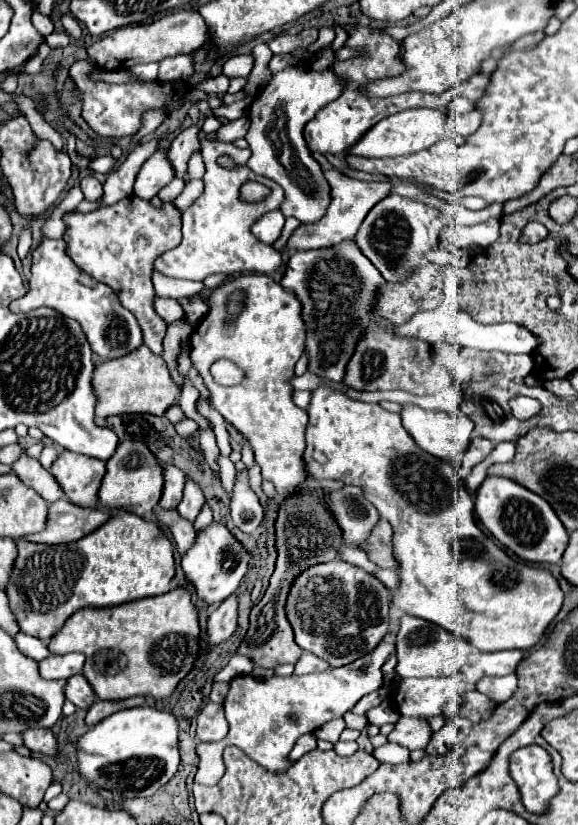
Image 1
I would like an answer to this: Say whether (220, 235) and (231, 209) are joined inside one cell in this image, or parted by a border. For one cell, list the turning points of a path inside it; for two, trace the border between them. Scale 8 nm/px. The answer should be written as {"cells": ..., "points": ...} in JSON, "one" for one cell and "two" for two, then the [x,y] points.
{"cells":"one","points":[[225,221]]}

